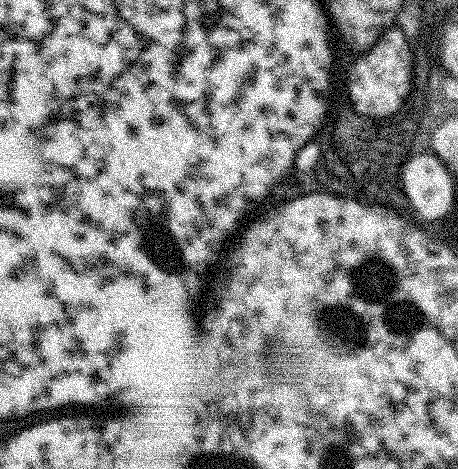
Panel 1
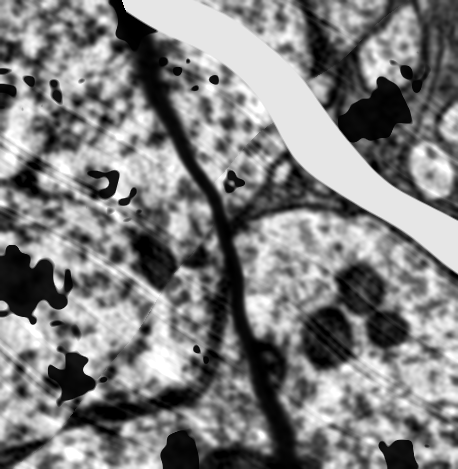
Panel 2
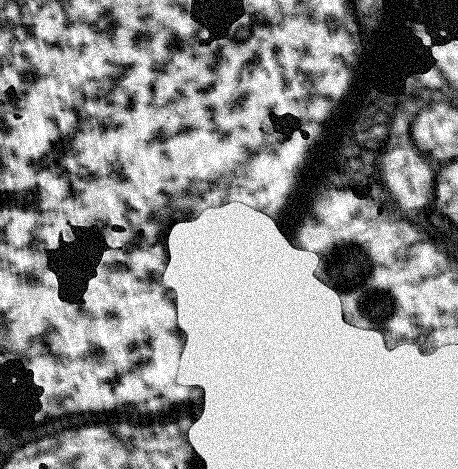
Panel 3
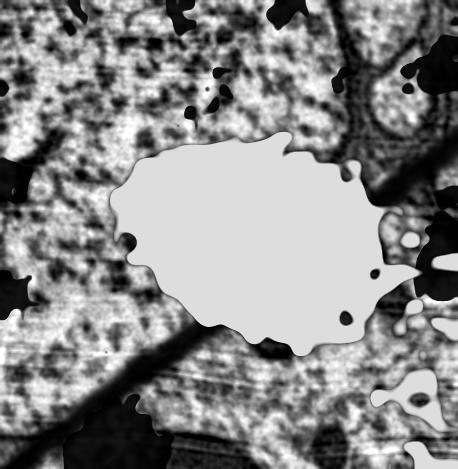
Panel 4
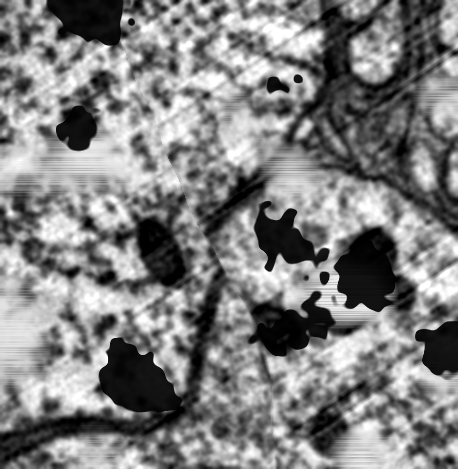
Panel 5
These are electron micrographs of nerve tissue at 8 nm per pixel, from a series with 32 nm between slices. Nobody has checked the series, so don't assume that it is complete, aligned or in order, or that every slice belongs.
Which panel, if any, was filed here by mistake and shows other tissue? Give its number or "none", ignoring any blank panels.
none

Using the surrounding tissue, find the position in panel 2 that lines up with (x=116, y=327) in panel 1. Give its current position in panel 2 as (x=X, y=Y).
(x=111, y=351)

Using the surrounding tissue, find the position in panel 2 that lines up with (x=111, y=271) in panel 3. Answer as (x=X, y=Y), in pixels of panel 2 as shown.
(x=93, y=282)

